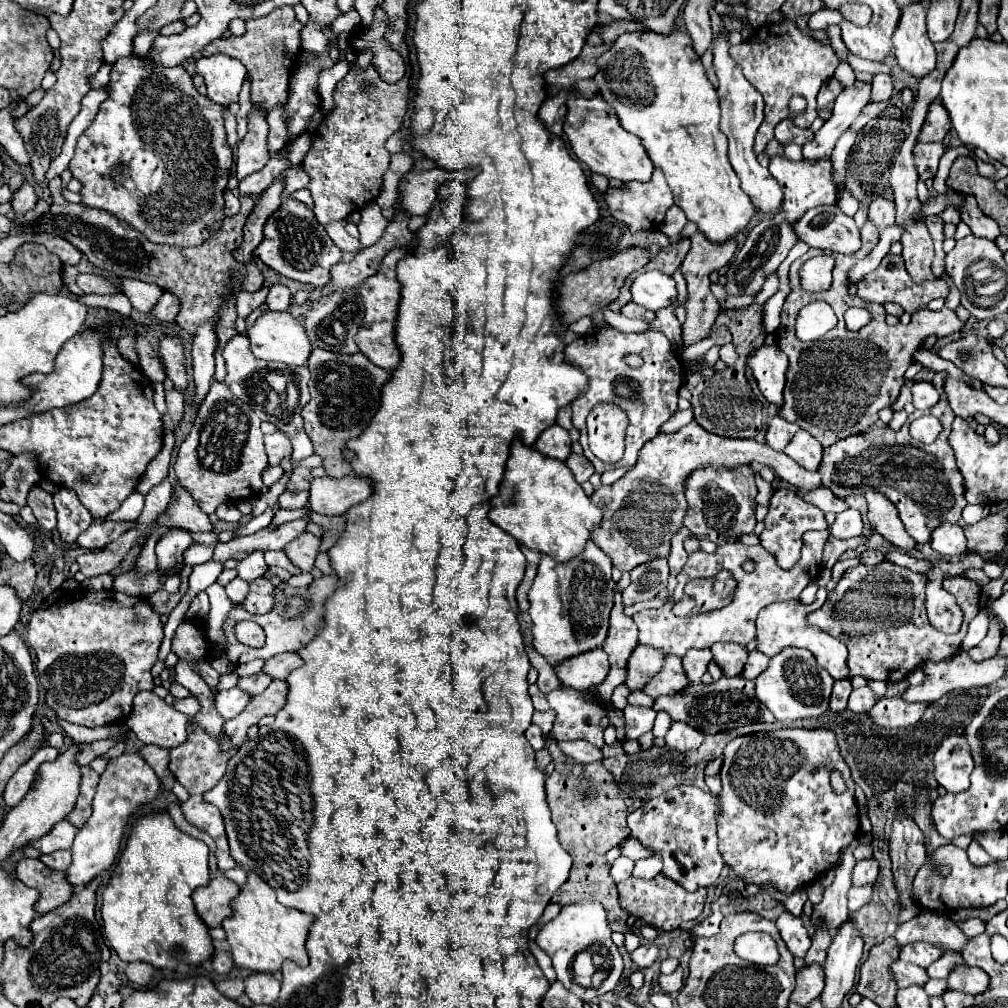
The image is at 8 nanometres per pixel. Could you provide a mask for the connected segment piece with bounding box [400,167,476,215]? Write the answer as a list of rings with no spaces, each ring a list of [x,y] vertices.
[[[440,167],[430,169],[430,171],[410,171],[404,175],[404,181],[400,183],[400,193],[402,201],[400,205],[410,213],[410,215],[426,215],[438,201],[438,189],[452,181],[458,179],[464,187],[468,181],[476,175],[476,169],[466,169],[462,173],[458,171],[444,171]]]

